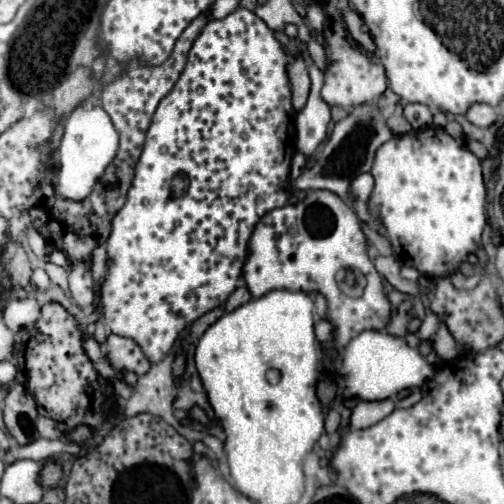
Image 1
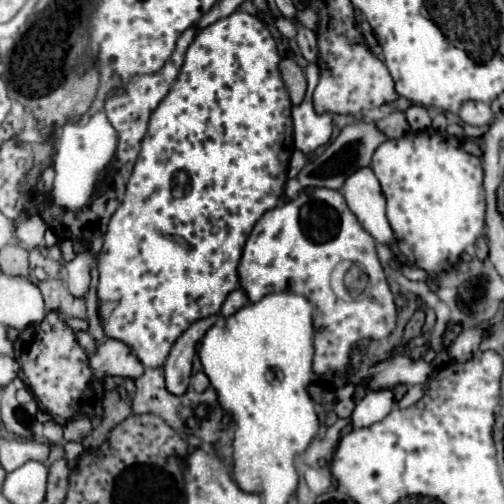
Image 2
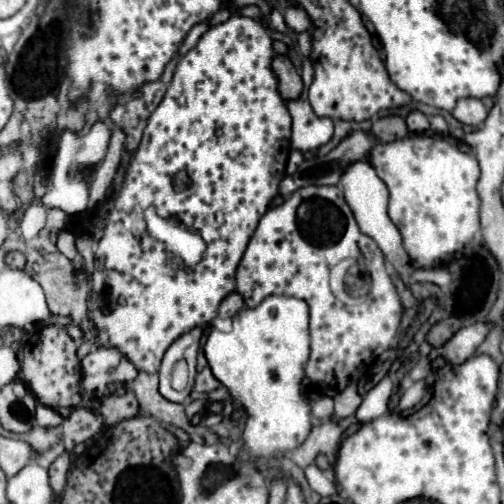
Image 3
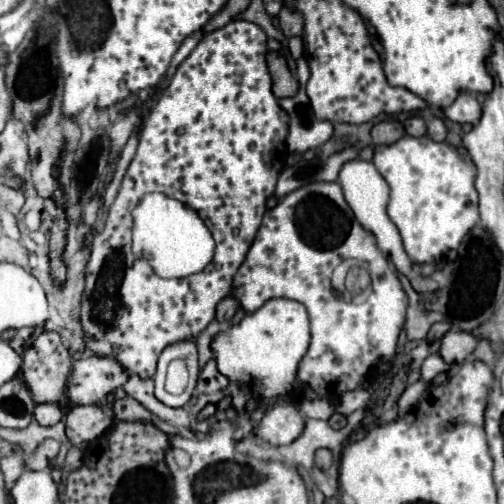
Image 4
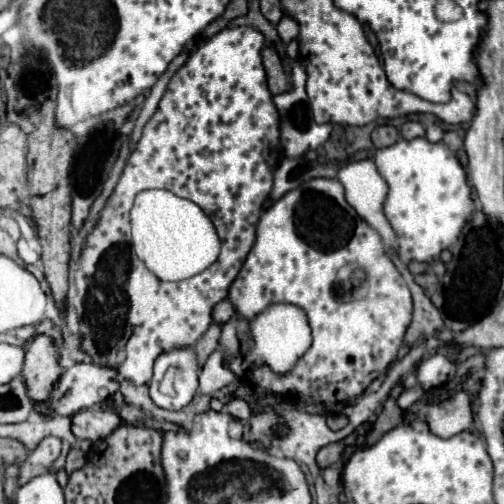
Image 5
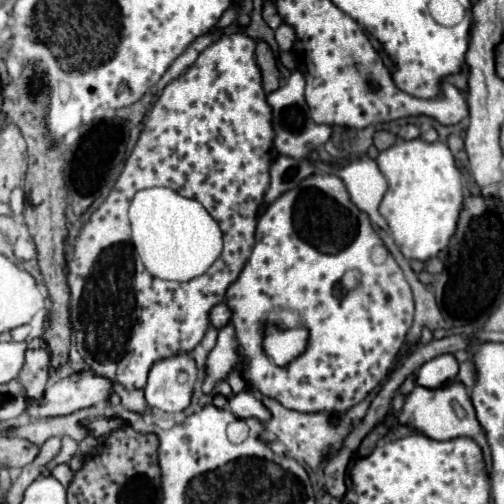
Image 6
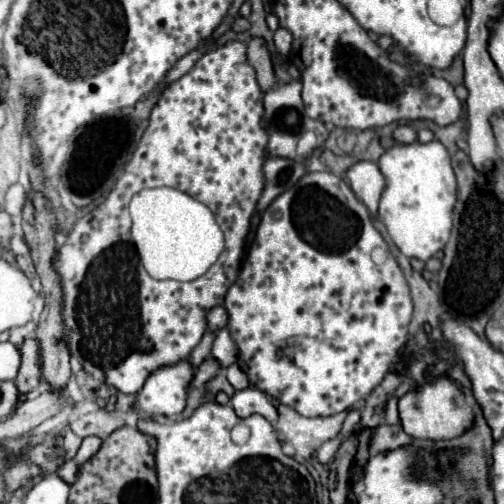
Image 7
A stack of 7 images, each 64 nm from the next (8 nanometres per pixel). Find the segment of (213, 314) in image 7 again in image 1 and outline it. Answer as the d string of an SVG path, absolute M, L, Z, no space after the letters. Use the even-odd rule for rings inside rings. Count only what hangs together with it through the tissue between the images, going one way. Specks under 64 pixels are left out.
M240 286L240 288L236 288L236 290L230 294L230 298L226 300L224 308L226 308L226 312L232 312L232 308L238 308L240 304L246 304L248 300L250 300L250 292L248 292L248 288Z

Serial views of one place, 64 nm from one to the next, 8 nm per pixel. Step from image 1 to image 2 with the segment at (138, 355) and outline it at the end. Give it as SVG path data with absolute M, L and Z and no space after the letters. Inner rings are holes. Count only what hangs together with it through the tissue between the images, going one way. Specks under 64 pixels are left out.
M108 338L96 348L96 352L88 358L88 366L92 370L92 378L96 380L104 380L106 376L136 380L144 372L140 360L136 360L136 356L130 356L128 346L112 338Z

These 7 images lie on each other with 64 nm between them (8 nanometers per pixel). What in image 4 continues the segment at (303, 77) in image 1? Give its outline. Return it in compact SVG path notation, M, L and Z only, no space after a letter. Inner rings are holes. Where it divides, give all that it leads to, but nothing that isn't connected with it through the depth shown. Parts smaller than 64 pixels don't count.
M268 52L266 62L268 62L270 76L272 76L272 92L274 92L274 96L276 98L294 96L296 94L296 78L288 70L286 60L276 52Z

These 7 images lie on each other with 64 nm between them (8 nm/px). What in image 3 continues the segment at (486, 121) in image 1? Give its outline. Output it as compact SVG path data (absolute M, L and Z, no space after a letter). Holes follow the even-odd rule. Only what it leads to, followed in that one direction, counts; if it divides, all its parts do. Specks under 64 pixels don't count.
M460 98L452 110L452 116L462 124L480 126L484 116L488 116L488 108L478 98Z

